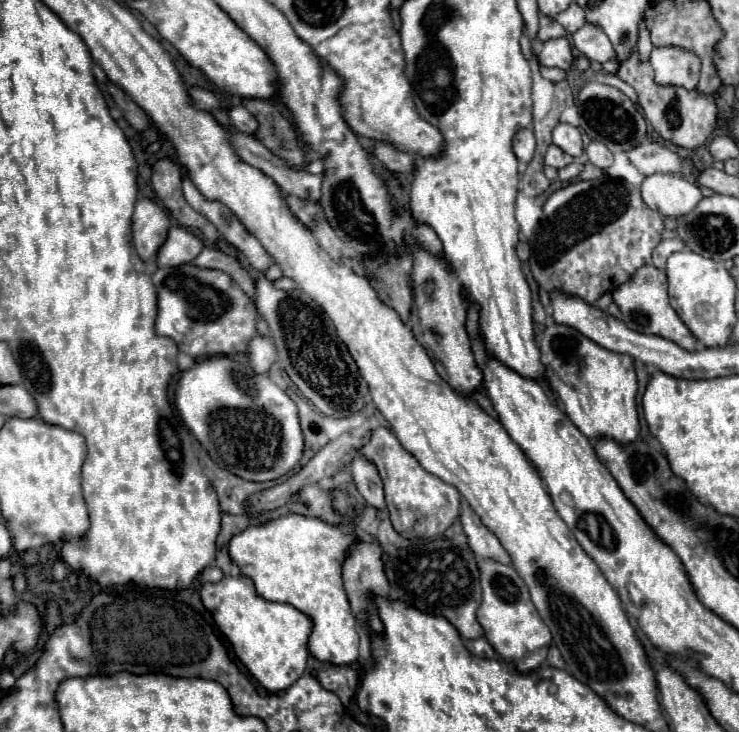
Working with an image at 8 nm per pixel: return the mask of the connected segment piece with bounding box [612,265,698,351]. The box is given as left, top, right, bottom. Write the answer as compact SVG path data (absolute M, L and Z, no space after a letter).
M644 265L640 267L632 279L628 279L624 285L620 285L612 297L614 303L620 307L622 313L622 323L626 323L626 327L630 327L632 331L638 333L650 333L650 335L660 335L664 339L674 341L676 345L684 347L686 351L694 351L696 349L696 337L690 333L690 329L682 323L682 319L676 315L676 311L670 307L668 301L668 291L666 291L666 275L664 271L656 269L654 265Z

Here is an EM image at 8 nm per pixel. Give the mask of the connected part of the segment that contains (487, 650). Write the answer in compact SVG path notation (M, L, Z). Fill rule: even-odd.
M480 637L480 639L466 639L466 649L478 657L484 657L484 659L494 659L496 657L496 651L490 647L490 643Z

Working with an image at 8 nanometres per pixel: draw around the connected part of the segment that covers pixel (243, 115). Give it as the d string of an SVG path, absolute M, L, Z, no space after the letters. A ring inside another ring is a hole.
M232 107L230 111L230 121L232 125L240 131L240 133L246 133L246 135L254 135L258 131L258 121L254 119L254 115L250 115L244 107Z

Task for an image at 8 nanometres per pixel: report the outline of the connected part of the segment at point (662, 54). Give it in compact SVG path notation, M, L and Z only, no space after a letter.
M656 47L650 55L654 79L658 85L694 89L700 77L700 59L678 47Z

